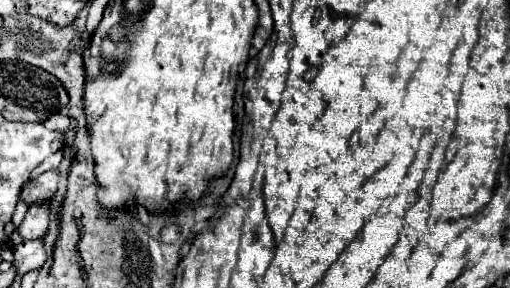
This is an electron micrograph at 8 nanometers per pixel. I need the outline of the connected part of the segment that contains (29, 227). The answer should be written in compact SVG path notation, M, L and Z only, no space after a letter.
M50 201L30 205L22 225L18 227L18 233L22 239L42 237L48 229L48 221L50 221Z

